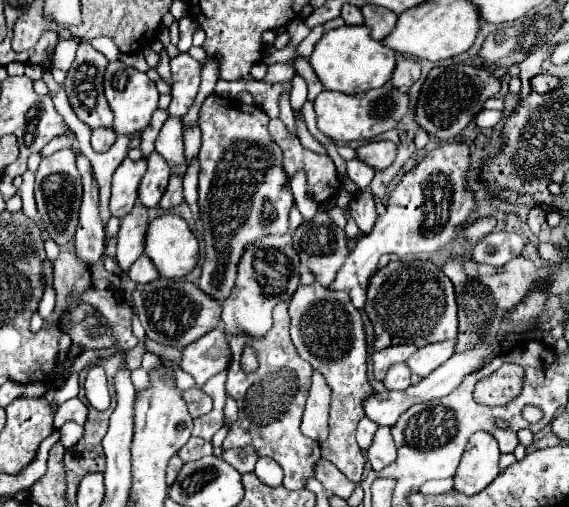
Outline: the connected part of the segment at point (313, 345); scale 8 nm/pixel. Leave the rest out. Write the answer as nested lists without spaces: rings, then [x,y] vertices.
[[[311,284],[311,286],[299,286],[299,288],[295,290],[295,294],[293,294],[291,302],[289,302],[289,316],[291,316],[291,340],[293,340],[293,344],[295,344],[295,348],[297,348],[297,352],[299,352],[313,368],[319,368],[319,372],[323,372],[329,388],[333,390],[333,394],[331,394],[331,412],[329,412],[329,438],[321,444],[321,456],[325,456],[329,462],[333,462],[351,482],[359,482],[359,480],[363,478],[365,458],[363,458],[363,452],[361,452],[361,448],[359,448],[359,444],[357,444],[357,440],[355,440],[355,428],[357,428],[357,422],[365,416],[363,404],[361,404],[361,402],[363,402],[363,396],[367,396],[367,392],[371,392],[371,384],[369,384],[369,378],[367,378],[367,342],[365,342],[365,330],[363,330],[361,314],[359,314],[359,310],[351,304],[349,296],[347,296],[345,292],[331,292],[329,288],[325,288],[325,286],[321,286],[321,284]]]

